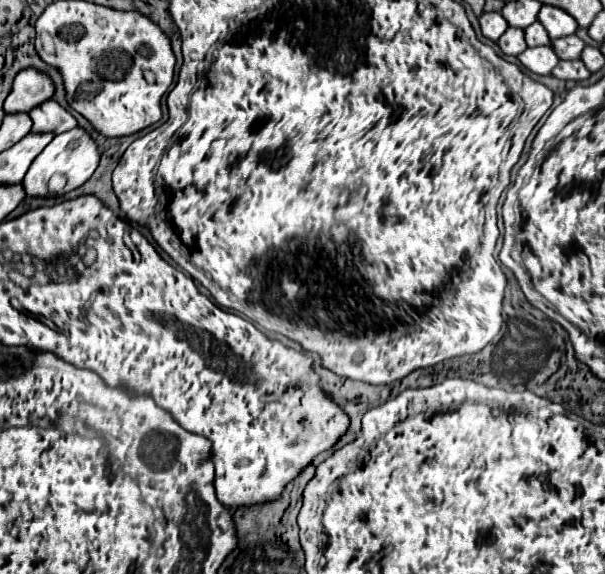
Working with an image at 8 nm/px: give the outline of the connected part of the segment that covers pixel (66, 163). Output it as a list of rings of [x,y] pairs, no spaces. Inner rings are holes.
[[[75,128],[75,130],[71,130],[71,132],[63,132],[63,134],[55,136],[55,138],[51,140],[51,144],[43,150],[43,154],[39,154],[39,156],[35,158],[35,162],[31,164],[29,172],[27,172],[25,178],[23,178],[25,192],[27,192],[29,196],[45,196],[45,194],[49,192],[49,188],[47,188],[49,180],[51,180],[51,176],[57,174],[57,172],[67,178],[67,186],[65,186],[63,194],[69,192],[69,190],[75,190],[75,188],[79,188],[83,182],[87,182],[87,180],[93,176],[93,172],[95,172],[97,166],[99,166],[99,160],[101,160],[99,146],[95,144],[95,140],[93,140],[85,130]],[[73,136],[79,136],[79,138],[81,138],[81,146],[75,148],[75,150],[69,150],[67,144],[69,144],[69,140],[71,140]]]

